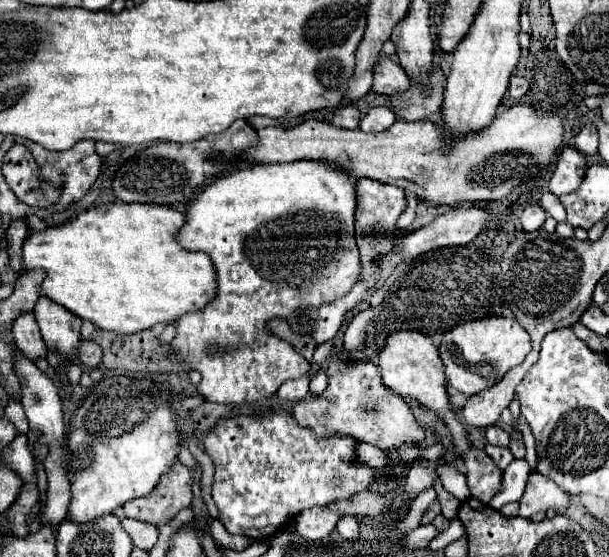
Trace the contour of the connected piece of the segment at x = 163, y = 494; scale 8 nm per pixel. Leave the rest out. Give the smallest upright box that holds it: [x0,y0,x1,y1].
[123,462,191,526]

